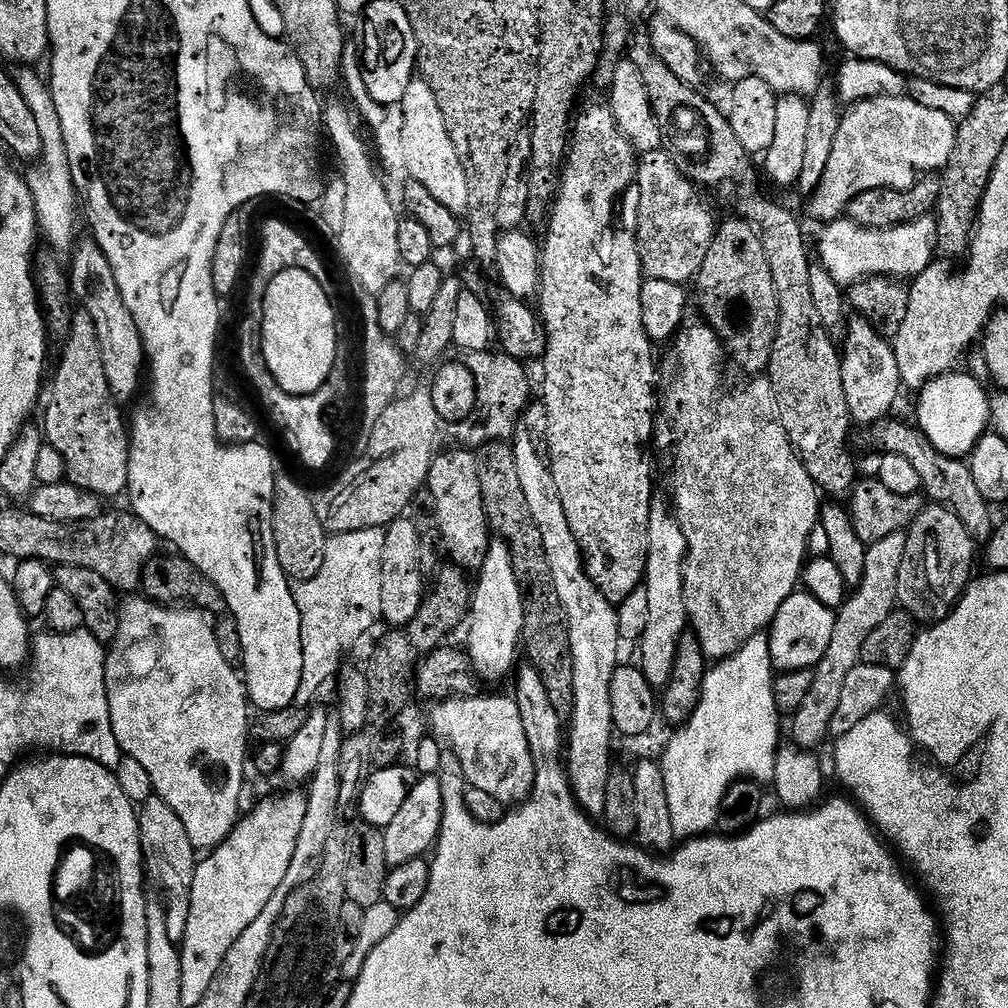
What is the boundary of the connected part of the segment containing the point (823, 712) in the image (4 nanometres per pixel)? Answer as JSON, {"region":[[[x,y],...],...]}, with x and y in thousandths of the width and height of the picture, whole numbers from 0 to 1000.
{"region":[[[896,527],[883,530],[883,534],[875,534],[875,538],[861,541],[859,550],[859,565],[855,569],[855,577],[851,582],[844,584],[843,590],[838,594],[837,600],[829,607],[827,617],[827,633],[823,633],[823,641],[819,641],[819,649],[809,660],[807,669],[807,680],[804,681],[800,692],[792,700],[790,706],[785,711],[786,730],[785,735],[794,742],[803,744],[813,743],[813,738],[817,733],[822,733],[823,716],[827,712],[827,704],[831,704],[831,695],[835,692],[839,673],[843,670],[843,665],[847,665],[855,657],[855,641],[859,641],[859,633],[883,613],[885,607],[891,603],[891,564],[895,563],[895,553],[899,551],[899,531]]]}

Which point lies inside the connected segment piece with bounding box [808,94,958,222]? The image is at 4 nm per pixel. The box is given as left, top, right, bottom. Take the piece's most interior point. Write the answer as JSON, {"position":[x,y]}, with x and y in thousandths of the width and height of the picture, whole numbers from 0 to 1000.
{"position":[877,140]}

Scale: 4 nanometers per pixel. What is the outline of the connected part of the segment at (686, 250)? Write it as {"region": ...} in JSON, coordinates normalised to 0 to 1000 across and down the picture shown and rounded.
{"region":[[[657,149],[634,156],[629,187],[635,189],[629,249],[635,256],[640,275],[677,283],[689,279],[712,225],[712,217],[694,195],[695,188],[682,179],[671,160]]]}

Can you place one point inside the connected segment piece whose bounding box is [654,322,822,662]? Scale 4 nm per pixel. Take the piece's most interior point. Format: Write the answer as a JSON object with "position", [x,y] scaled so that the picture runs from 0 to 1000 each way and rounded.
{"position":[741,500]}

